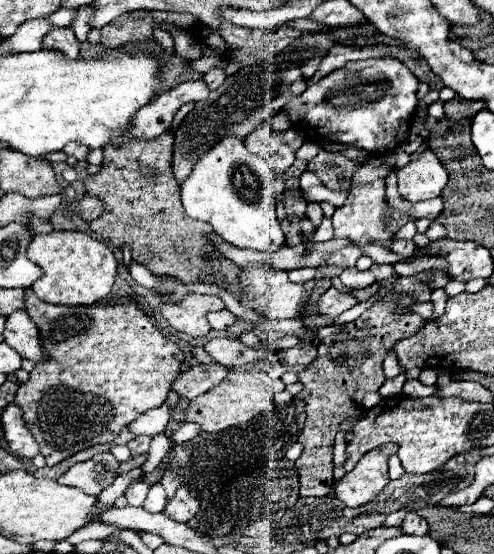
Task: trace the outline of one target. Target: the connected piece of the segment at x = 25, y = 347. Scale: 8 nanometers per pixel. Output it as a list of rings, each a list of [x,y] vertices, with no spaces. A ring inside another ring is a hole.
[[[26,310],[12,312],[12,316],[6,318],[4,328],[4,340],[10,348],[14,348],[22,358],[30,358],[34,362],[44,358],[44,352],[40,350],[40,334]]]

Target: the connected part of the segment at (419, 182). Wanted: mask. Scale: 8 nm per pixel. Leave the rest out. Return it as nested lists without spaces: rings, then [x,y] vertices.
[[[424,150],[416,162],[406,164],[396,174],[398,192],[410,202],[422,202],[440,196],[448,182],[448,172],[432,150]]]

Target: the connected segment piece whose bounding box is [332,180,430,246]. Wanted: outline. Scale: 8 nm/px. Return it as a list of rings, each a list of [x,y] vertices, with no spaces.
[[[374,180],[372,184],[364,184],[364,186],[354,186],[352,188],[352,196],[346,200],[344,206],[336,208],[334,212],[334,226],[336,226],[336,238],[348,238],[352,244],[356,246],[364,246],[364,244],[370,244],[370,242],[382,242],[382,240],[392,240],[394,232],[404,226],[406,222],[414,222],[418,232],[426,232],[428,228],[428,220],[412,220],[410,216],[406,214],[400,214],[400,212],[394,212],[392,210],[392,224],[390,228],[384,228],[382,224],[382,212],[388,210],[388,204],[386,204],[386,198],[384,198],[384,180]]]

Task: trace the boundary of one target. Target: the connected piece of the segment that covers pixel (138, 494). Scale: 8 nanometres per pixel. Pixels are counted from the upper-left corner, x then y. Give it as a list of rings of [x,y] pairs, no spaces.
[[[138,478],[138,480],[130,482],[130,486],[128,486],[128,490],[126,490],[124,496],[126,496],[126,500],[128,500],[130,506],[142,506],[146,494],[148,494],[148,484],[144,486],[142,478]]]

